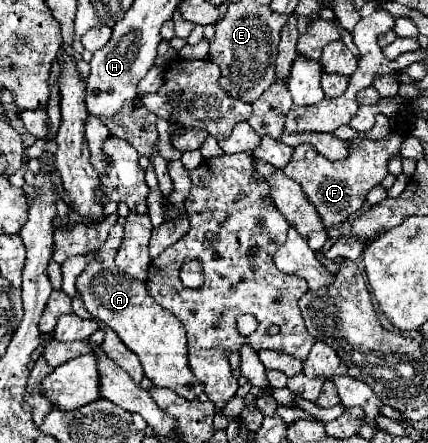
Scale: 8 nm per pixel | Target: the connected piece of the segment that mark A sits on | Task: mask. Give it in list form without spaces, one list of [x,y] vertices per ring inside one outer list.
[[[115,224],[109,230],[109,238],[105,240],[103,248],[97,250],[93,262],[77,276],[77,290],[85,302],[85,308],[95,318],[103,320],[109,328],[113,328],[121,342],[139,356],[143,372],[153,382],[153,386],[169,388],[185,400],[197,400],[197,396],[203,392],[203,384],[197,380],[197,376],[187,364],[185,328],[175,316],[155,304],[143,282],[131,280],[131,276],[119,272],[113,262],[113,256],[121,246],[121,238],[123,226]]]

